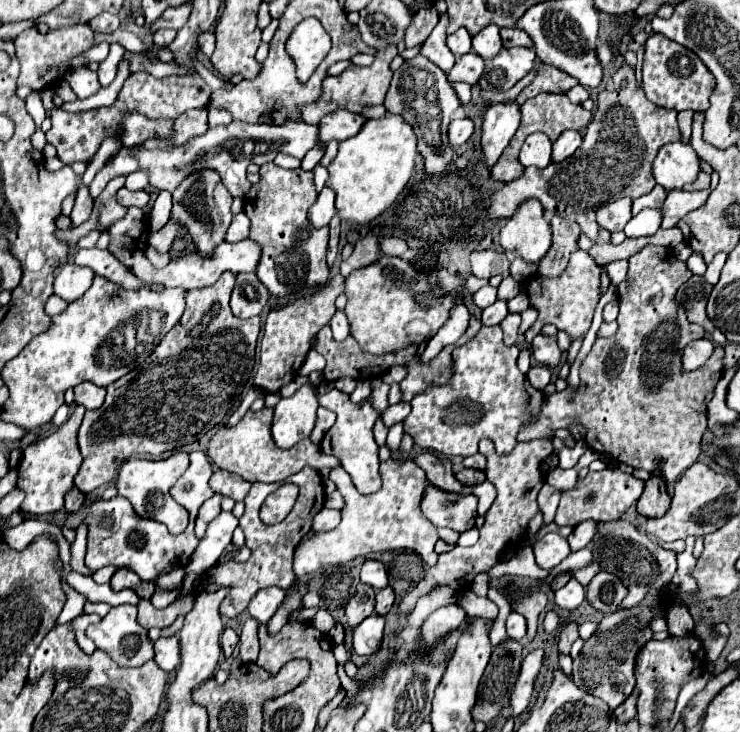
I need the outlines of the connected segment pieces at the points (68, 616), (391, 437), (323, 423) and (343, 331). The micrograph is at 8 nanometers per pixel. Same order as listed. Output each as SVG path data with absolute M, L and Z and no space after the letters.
M61 581L62 589L66 593L67 599L63 606L62 613L60 613L56 620L56 625L62 625L66 621L72 621L83 614L84 603L87 599L82 594L70 587L65 581Z
M396 423L396 425L390 427L390 431L388 431L388 439L386 439L386 445L392 449L392 457L398 459L398 461L410 459L410 455L400 455L400 451L398 451L400 441L402 441L402 435L404 435L404 427L402 427L402 423Z
M320 407L318 409L318 423L316 423L316 427L314 427L314 431L312 431L312 443L320 443L320 439L324 437L324 433L334 425L334 419L336 419L336 415L332 413L332 411L328 411L328 409L324 409L324 407Z
M336 311L336 315L330 321L330 327L332 327L334 339L344 341L344 339L348 339L352 335L352 329L348 327L348 319L346 319L346 315L342 311Z

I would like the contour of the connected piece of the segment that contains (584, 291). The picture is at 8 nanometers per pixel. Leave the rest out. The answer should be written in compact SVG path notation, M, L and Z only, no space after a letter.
M586 251L572 253L566 271L558 279L538 279L532 275L526 281L528 281L530 305L534 305L540 311L536 323L524 335L528 343L548 323L556 325L558 331L566 331L572 341L586 335L586 331L590 329L590 323L592 323L594 309L600 301L600 265L594 261L594 257L590 253L586 253Z

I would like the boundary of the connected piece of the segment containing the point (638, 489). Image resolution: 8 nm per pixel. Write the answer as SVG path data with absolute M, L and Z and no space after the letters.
M604 469L604 471L590 471L586 475L584 481L578 481L578 487L570 493L562 493L558 511L556 511L556 519L554 523L558 523L560 527L570 525L576 527L580 521L586 519L596 519L596 521L608 521L608 519L620 519L644 493L644 481L624 473L620 469Z

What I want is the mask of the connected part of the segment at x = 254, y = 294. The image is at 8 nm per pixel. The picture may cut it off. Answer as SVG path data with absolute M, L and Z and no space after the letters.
M238 273L230 301L232 313L240 319L260 315L266 301L268 301L268 289L260 283L260 279L254 273Z

